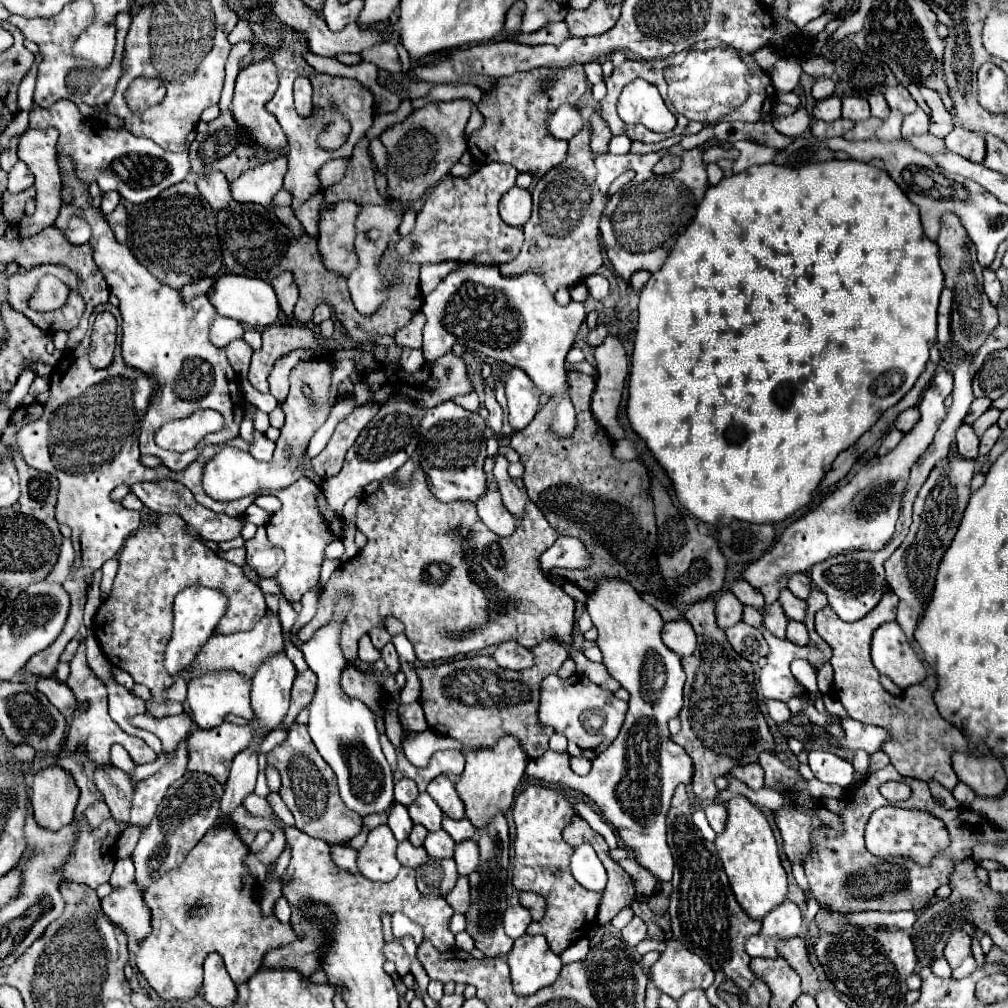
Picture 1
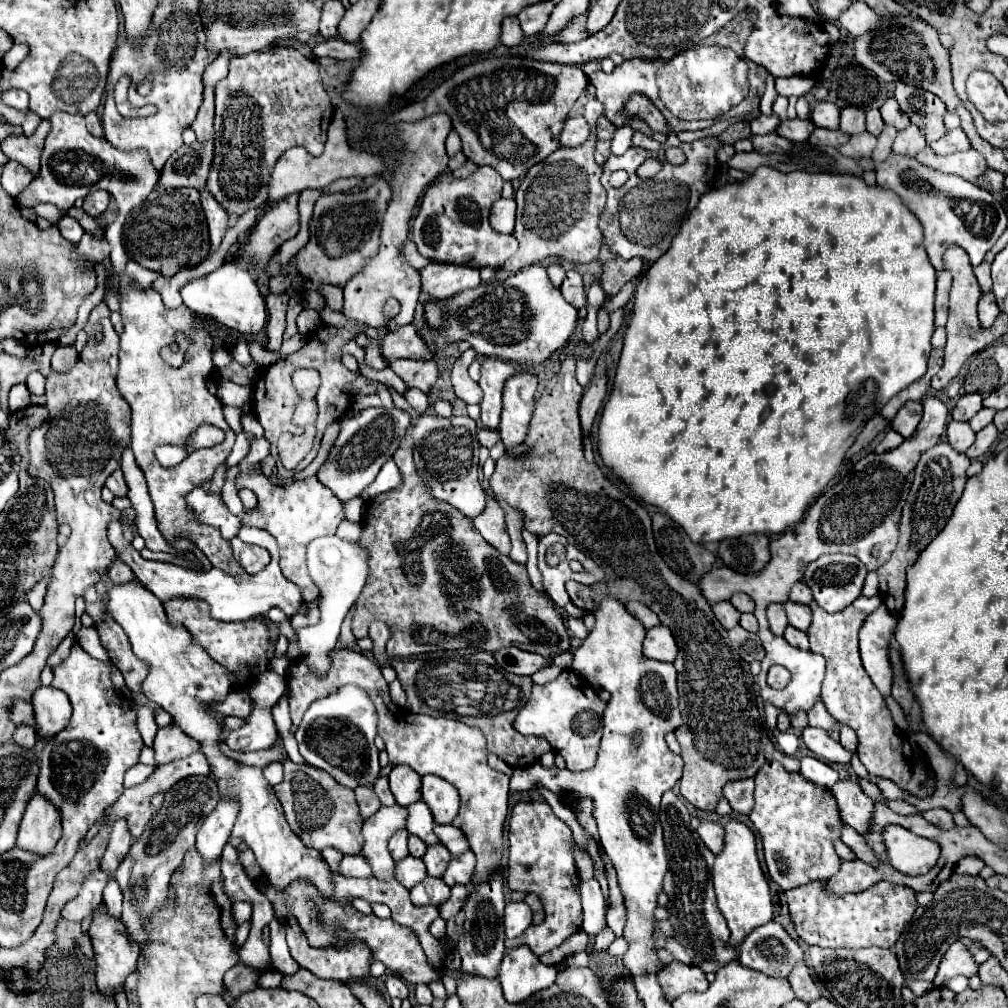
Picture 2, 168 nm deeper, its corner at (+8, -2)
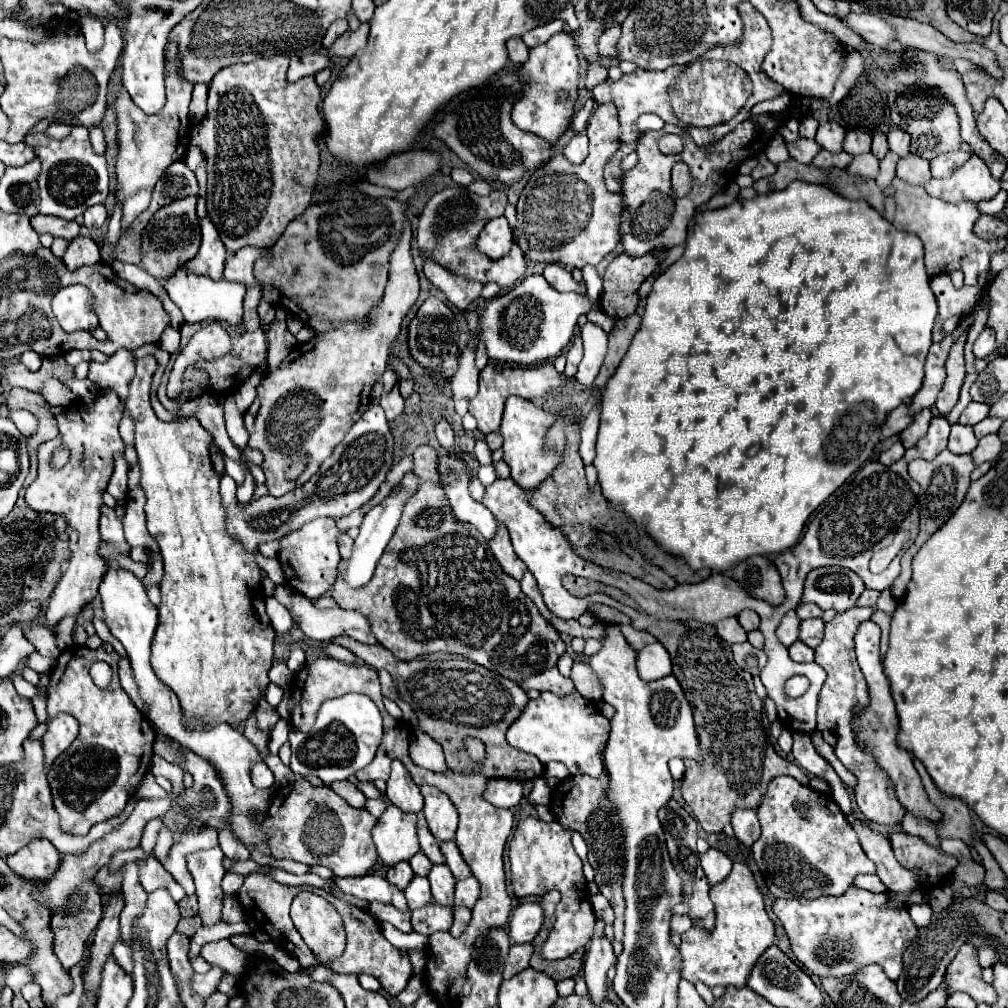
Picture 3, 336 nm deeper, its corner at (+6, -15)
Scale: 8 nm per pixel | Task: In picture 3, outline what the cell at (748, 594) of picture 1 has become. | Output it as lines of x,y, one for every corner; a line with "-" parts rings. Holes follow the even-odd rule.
743,610
743,612
737,616
737,620
739,620
739,624
741,624
747,632
759,628
759,616
757,616
757,612
753,612
753,610

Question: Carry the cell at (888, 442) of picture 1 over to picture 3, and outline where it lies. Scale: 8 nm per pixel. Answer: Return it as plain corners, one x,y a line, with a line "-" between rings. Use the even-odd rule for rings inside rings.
895,442
887,452
883,452
881,454
881,458
879,458
879,462
881,464
885,464
885,466
889,466
889,464
895,464
901,456
905,454
905,448
903,448
903,444
901,442

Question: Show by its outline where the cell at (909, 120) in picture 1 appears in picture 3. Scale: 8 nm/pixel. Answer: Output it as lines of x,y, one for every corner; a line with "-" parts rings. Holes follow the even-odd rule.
907,154
905,158
899,160
897,164
897,176
909,184
923,186
925,182
931,180
929,172
929,160
923,160
917,154

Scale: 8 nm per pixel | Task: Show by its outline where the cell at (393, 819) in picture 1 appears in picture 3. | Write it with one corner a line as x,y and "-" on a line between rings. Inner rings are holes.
399,862
399,864
395,864
395,866
391,866
391,868
387,870
387,880
389,880
391,884
395,884
399,890
405,890
413,876
415,876
415,874
413,874
409,862

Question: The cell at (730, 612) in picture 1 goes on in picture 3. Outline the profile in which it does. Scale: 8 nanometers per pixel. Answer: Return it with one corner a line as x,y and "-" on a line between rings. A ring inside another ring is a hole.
725,618
721,622
715,624
717,628
717,634
727,640
729,644
735,644
735,642
745,642
747,640
747,632
741,628
741,624
737,622
737,618

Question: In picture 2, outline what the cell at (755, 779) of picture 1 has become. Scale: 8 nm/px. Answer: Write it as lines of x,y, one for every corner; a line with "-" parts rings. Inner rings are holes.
741,779
737,783
727,783
723,795
729,801
733,813
749,815
753,809
753,779

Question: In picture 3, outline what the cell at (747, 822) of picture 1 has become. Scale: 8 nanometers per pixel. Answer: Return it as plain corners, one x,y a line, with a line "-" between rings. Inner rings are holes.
733,862
733,870
729,872
729,876
721,884
711,886
709,896
715,904
717,914
715,930
707,932
701,928
691,928
689,932
681,934
681,976
693,984
703,982
707,986
741,988
745,986
755,960
773,944
775,926
767,916
763,894
745,862

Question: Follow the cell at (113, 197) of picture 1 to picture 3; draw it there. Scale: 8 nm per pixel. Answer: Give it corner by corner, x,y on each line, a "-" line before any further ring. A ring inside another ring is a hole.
103,204
87,208
87,212
85,212
85,226
87,228
101,228
105,224
105,220
107,220
107,210

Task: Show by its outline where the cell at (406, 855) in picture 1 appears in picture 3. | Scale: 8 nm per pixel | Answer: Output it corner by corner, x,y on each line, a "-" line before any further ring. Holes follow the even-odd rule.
415,876
411,880
411,884
407,886
407,890
403,890
403,892
405,892
405,898
407,898
409,910
417,910
417,908
421,908
421,906
425,906
425,904
429,904
433,900
429,880
423,878
423,876
421,878

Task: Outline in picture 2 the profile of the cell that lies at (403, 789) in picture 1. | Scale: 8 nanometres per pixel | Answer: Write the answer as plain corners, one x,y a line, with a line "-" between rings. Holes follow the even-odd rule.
397,765
389,773
389,785
395,801
403,807
421,799
421,777
409,765

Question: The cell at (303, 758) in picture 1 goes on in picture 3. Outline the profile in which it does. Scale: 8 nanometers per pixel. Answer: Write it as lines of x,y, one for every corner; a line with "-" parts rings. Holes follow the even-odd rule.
297,778
275,794
265,824
275,830
271,840
271,854
275,858
289,858
309,866
327,866
335,876
365,876
377,862
371,840
375,822
377,818
367,810
349,806
331,788
311,786
307,780

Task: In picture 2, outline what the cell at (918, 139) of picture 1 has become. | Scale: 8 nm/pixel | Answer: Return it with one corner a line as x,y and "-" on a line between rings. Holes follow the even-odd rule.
973,148
967,152
947,156
933,155
931,149
925,149
925,151
921,151
921,155
917,155
917,161
923,163
925,167
941,171
941,173
957,173
971,183
977,183
977,179
983,177
985,171
989,169
987,161

